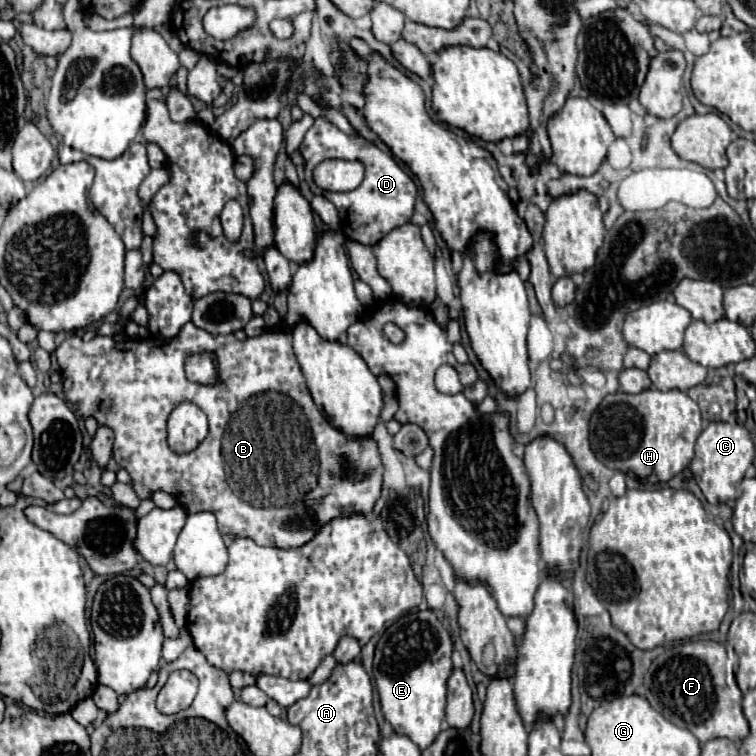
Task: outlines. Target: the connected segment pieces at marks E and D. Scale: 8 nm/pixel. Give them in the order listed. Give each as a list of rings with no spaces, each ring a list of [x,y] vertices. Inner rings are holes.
[[[432,610],[404,612],[388,626],[376,644],[374,680],[382,702],[384,718],[398,734],[408,736],[420,750],[434,742],[442,730],[446,708],[446,680],[452,672],[452,640]]]
[[[318,118],[314,126],[306,132],[300,154],[306,160],[306,182],[314,194],[318,194],[318,186],[312,180],[312,170],[326,158],[354,158],[362,160],[366,166],[366,176],[356,190],[350,192],[320,192],[326,196],[340,214],[340,230],[348,240],[374,246],[382,236],[390,230],[410,222],[414,214],[414,200],[416,200],[416,186],[410,176],[398,165],[394,157],[382,151],[370,140],[362,138],[360,134],[346,134],[338,130],[324,118]]]

